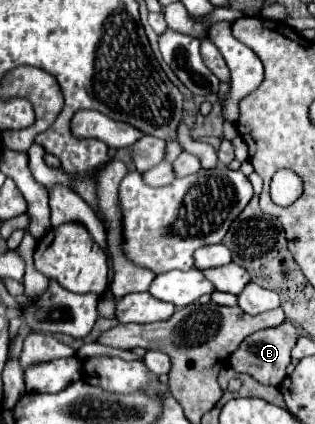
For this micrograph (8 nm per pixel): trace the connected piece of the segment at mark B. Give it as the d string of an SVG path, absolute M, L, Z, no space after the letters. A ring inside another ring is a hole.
M284 321L278 327L258 331L246 337L238 347L238 351L230 355L230 367L238 373L246 373L254 377L262 385L280 385L286 377L286 367L290 365L290 351L296 345L296 339L298 339L298 331L292 325L292 321Z

